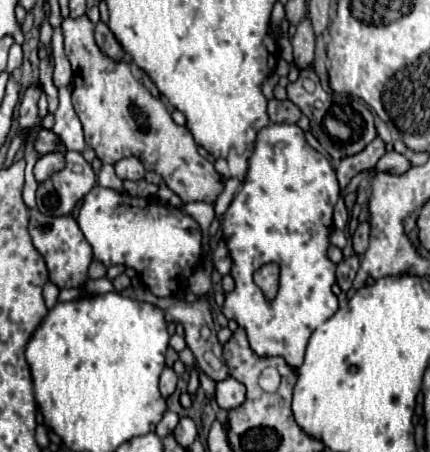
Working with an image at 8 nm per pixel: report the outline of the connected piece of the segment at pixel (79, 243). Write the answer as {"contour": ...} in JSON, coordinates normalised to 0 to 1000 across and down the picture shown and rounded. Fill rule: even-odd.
{"contour":[[[88,462],[70,467],[70,520],[84,551],[107,573],[116,622],[140,639],[186,635],[205,617],[205,591],[214,582],[214,546],[191,520],[172,480],[102,480]]]}

